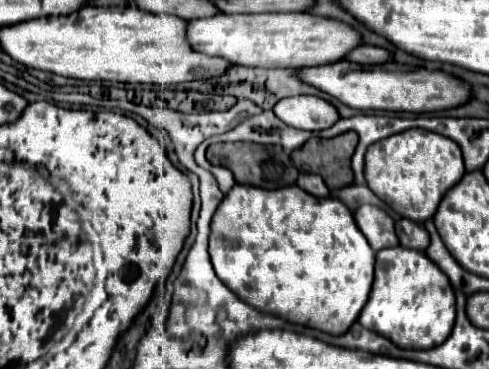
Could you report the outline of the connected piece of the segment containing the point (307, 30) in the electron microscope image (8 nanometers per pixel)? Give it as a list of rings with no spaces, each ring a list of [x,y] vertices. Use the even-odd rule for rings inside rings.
[[[307,12],[224,14],[191,20],[187,38],[197,52],[221,56],[237,66],[261,68],[303,68],[339,62],[363,44],[361,32],[353,26]]]

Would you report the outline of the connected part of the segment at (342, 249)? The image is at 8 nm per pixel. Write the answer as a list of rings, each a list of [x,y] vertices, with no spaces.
[[[235,184],[213,216],[209,254],[221,282],[255,310],[333,336],[345,334],[357,320],[373,282],[375,252],[357,228],[349,208],[333,198],[315,198],[299,186],[263,190],[257,186]]]

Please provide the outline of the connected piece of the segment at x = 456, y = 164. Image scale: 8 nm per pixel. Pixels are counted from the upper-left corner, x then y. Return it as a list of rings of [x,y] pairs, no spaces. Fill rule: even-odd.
[[[411,128],[383,138],[367,148],[365,176],[367,186],[397,214],[413,222],[433,218],[443,194],[463,178],[463,156],[459,146],[441,134],[423,128]]]

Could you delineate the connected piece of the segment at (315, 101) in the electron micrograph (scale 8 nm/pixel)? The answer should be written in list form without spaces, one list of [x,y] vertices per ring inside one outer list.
[[[291,96],[275,104],[275,116],[299,130],[321,132],[331,128],[341,116],[333,104],[319,96]]]

